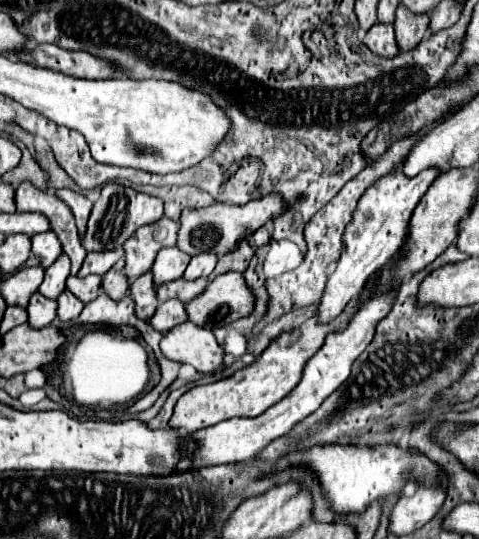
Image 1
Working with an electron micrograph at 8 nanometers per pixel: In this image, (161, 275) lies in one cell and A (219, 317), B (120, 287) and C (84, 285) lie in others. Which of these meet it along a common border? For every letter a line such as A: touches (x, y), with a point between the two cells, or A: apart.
A: apart
B: apart
C: apart

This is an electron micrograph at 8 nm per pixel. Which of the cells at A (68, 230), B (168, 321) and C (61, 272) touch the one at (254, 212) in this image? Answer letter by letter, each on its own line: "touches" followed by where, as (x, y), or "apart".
A: apart
B: apart
C: apart

